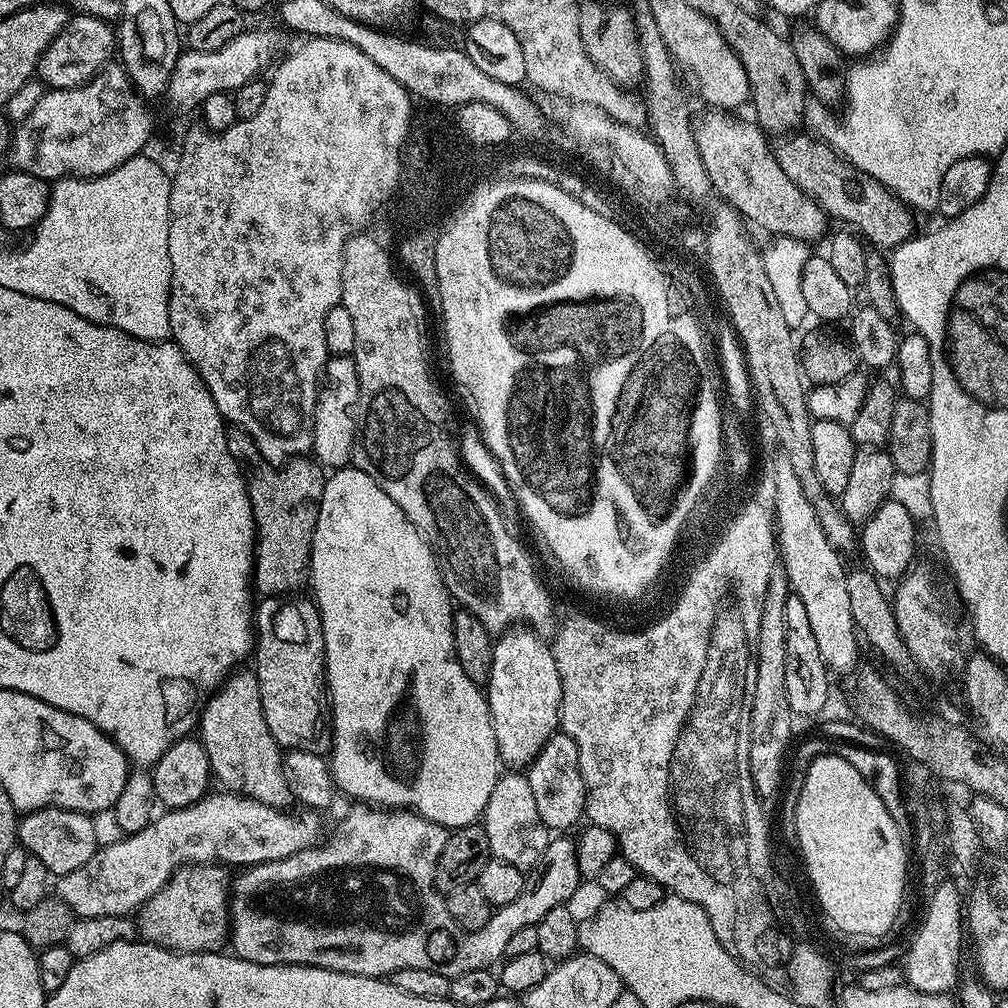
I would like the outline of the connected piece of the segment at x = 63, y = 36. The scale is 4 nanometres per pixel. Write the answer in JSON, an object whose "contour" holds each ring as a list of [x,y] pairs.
{"contour":[[[76,14],[69,19],[68,25],[61,30],[58,38],[54,38],[50,46],[46,46],[36,70],[39,79],[45,85],[48,83],[49,89],[81,88],[108,67],[117,48],[118,36],[109,21],[100,20],[96,16]]]}

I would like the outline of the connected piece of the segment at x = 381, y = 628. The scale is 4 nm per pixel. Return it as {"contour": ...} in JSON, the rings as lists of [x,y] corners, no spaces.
{"contour":[[[354,467],[335,469],[325,479],[322,502],[318,510],[318,522],[312,539],[312,567],[310,569],[311,599],[320,612],[322,634],[324,635],[324,679],[330,709],[332,746],[330,749],[330,771],[337,789],[356,802],[379,806],[385,810],[407,810],[417,812],[422,818],[440,824],[449,830],[464,828],[481,819],[486,802],[490,802],[490,790],[494,790],[496,779],[502,775],[502,761],[498,754],[498,742],[494,738],[494,726],[490,718],[490,706],[485,689],[466,678],[462,662],[458,662],[454,650],[452,614],[454,601],[448,594],[448,587],[436,565],[432,547],[418,534],[418,530],[406,518],[406,514],[362,470]]]}

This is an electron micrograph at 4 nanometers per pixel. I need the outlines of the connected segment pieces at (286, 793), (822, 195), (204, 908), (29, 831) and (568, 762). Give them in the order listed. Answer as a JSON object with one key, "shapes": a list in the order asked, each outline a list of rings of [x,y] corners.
{"shapes":[[[[233,671],[224,677],[223,684],[204,701],[198,721],[198,739],[203,744],[210,758],[212,775],[221,780],[229,792],[243,793],[266,806],[287,809],[293,803],[292,791],[286,782],[282,749],[277,744],[274,734],[266,726],[266,714],[262,714],[262,698],[258,694],[258,678],[255,671]]],[[[791,132],[777,140],[773,143],[773,152],[779,166],[833,221],[845,220],[848,223],[845,225],[851,226],[869,245],[880,250],[897,248],[902,242],[912,239],[913,209],[876,179],[865,175],[856,177],[855,169],[843,157],[824,141],[807,133]]],[[[186,864],[179,868],[172,877],[150,898],[141,908],[138,909],[138,936],[141,941],[156,944],[160,948],[169,948],[172,952],[219,952],[229,943],[230,940],[230,875],[229,869],[218,864]]],[[[39,808],[36,812],[23,813],[16,825],[16,838],[19,847],[27,850],[29,856],[38,858],[38,862],[42,862],[42,866],[46,866],[46,870],[56,878],[90,862],[98,847],[91,815],[65,808]]],[[[557,730],[538,750],[526,769],[526,775],[534,794],[534,803],[538,806],[538,815],[548,829],[568,830],[564,828],[581,823],[579,820],[584,816],[584,783],[582,770],[578,766],[578,746],[574,746],[574,738],[567,736],[563,730]]]]}

